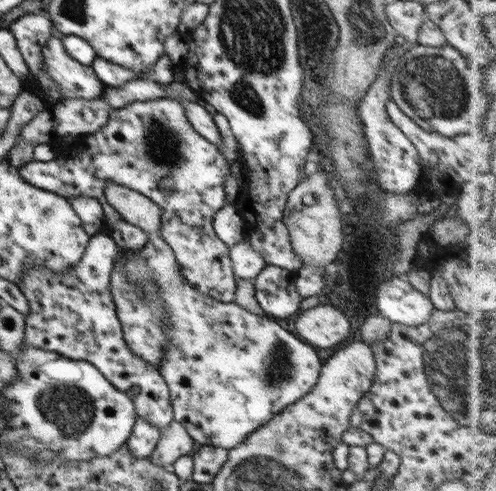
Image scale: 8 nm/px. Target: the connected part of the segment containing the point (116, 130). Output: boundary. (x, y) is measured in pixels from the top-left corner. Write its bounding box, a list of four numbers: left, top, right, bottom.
[18,98,236,302]

